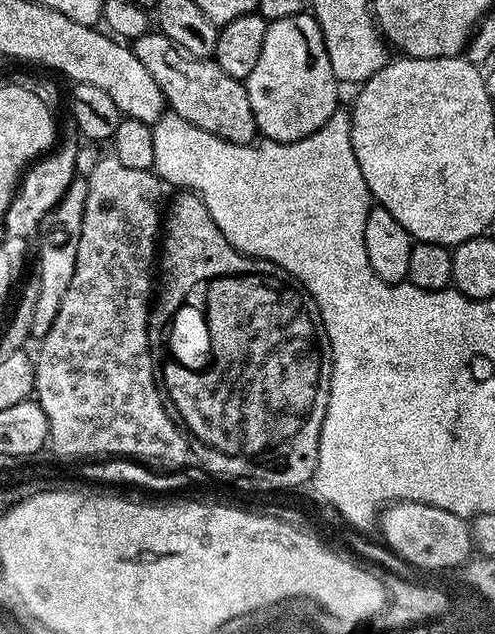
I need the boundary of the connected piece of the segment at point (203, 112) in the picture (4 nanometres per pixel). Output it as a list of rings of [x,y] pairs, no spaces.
[[[152,29],[134,40],[133,50],[137,61],[141,61],[141,65],[145,65],[145,69],[149,69],[153,81],[157,81],[164,100],[169,104],[170,110],[171,107],[175,110],[172,112],[177,113],[178,118],[189,121],[198,127],[206,127],[209,133],[219,135],[230,143],[245,145],[256,142],[259,130],[257,121],[253,117],[253,108],[249,105],[249,93],[244,80],[229,77],[229,73],[225,73],[225,69],[221,69],[221,65],[217,65],[214,58],[198,59],[188,55],[186,51],[180,49],[169,37],[165,37],[157,29]]]

